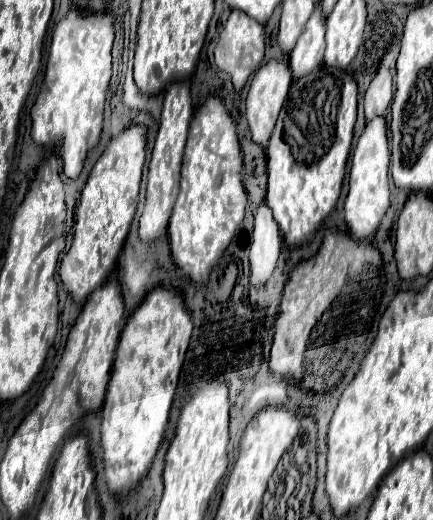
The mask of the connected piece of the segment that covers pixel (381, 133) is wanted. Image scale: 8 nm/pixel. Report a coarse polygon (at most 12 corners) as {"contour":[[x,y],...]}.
{"contour":[[384,117],[352,153],[344,213],[350,233],[374,237],[390,207]]}

